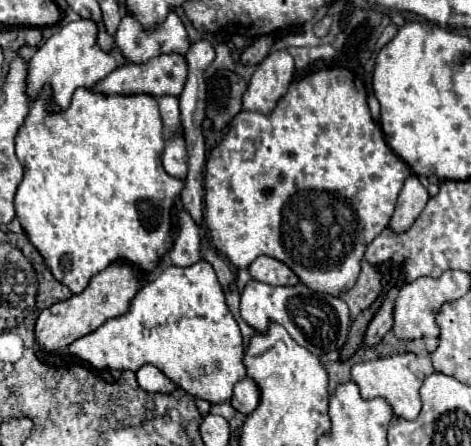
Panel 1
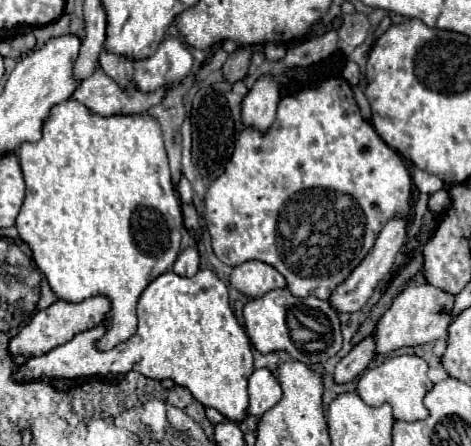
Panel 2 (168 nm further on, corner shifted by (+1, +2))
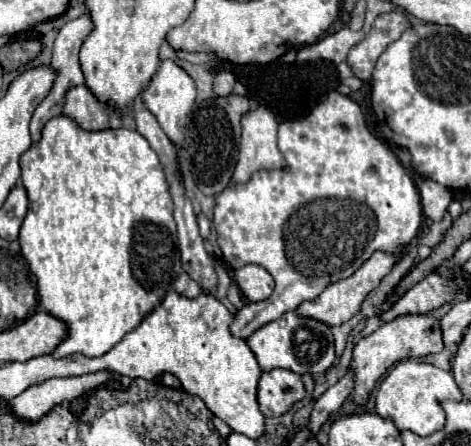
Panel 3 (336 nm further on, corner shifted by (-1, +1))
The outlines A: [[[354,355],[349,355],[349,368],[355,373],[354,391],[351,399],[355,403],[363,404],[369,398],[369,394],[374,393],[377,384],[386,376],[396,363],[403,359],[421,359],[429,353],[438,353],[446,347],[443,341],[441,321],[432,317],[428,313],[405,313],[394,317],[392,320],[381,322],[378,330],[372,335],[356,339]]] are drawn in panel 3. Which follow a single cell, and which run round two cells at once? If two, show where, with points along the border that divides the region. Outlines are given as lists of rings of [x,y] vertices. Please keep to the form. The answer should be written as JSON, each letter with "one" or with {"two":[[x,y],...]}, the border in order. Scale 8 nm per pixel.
{"A":"one"}

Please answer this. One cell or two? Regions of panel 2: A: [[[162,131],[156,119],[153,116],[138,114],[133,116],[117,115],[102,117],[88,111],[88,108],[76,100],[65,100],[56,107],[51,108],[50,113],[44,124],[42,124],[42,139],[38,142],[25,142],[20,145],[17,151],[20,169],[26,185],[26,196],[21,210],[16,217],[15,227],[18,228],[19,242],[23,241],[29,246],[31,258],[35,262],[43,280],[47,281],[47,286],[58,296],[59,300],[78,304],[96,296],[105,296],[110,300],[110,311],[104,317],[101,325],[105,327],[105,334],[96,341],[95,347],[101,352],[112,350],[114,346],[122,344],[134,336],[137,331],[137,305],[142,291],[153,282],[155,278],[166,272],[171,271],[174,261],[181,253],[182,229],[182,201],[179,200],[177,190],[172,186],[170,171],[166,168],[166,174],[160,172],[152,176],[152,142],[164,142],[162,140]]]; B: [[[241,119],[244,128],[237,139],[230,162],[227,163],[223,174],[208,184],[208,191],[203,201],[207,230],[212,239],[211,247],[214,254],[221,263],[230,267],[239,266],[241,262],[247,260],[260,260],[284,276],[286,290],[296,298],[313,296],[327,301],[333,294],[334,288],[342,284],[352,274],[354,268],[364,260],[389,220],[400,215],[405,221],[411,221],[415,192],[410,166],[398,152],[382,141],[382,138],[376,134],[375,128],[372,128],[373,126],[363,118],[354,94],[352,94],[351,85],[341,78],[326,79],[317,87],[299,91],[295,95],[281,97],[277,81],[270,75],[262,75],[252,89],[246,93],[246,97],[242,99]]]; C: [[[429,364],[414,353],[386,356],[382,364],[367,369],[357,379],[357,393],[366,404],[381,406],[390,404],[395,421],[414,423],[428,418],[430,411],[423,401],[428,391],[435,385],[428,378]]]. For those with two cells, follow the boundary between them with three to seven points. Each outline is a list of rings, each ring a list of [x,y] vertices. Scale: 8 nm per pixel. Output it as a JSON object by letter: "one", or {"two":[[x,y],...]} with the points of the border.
{"A":"one","B":{"two":[[281,97],[277,104],[275,118],[265,132],[261,133],[254,129],[244,128]]},"C":"one"}

